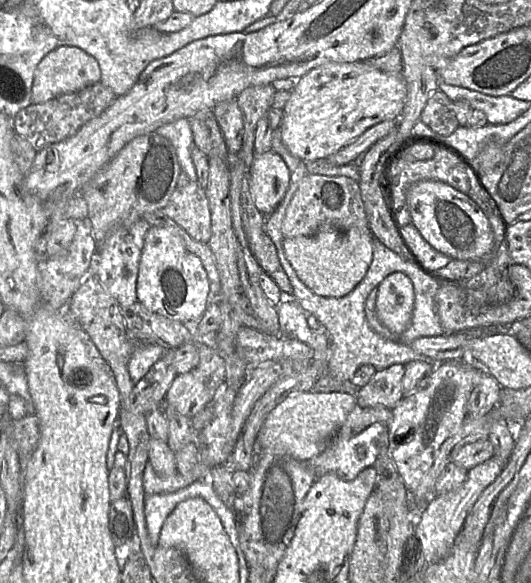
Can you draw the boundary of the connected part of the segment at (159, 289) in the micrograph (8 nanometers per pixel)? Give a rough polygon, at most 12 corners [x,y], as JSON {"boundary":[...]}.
{"boundary":[[159,226],[145,235],[136,294],[196,323],[211,301],[201,260]]}

